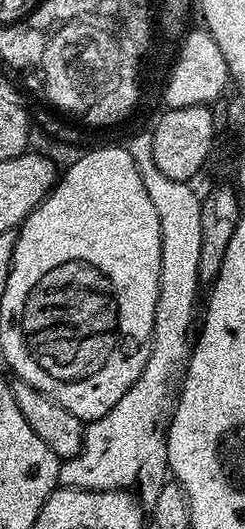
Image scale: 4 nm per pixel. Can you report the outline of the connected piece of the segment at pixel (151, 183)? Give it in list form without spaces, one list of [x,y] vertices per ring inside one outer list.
[[[153,131],[138,132],[130,140],[128,151],[130,160],[136,162],[140,170],[140,178],[144,178],[144,190],[148,190],[148,198],[152,198],[152,206],[156,206],[156,214],[160,218],[160,238],[162,239],[162,257],[160,258],[160,294],[156,302],[156,322],[154,323],[154,341],[150,347],[150,357],[140,374],[140,378],[104,414],[104,418],[96,418],[86,424],[86,433],[80,454],[71,460],[63,460],[58,465],[58,482],[64,488],[79,488],[93,492],[117,492],[129,489],[129,484],[138,483],[146,495],[145,503],[153,506],[156,494],[160,494],[162,485],[168,480],[168,465],[166,463],[166,429],[176,403],[176,389],[180,384],[186,362],[190,359],[192,351],[192,336],[189,336],[190,327],[195,327],[194,311],[199,311],[198,288],[200,281],[201,250],[201,208],[200,196],[190,189],[191,185],[184,180],[173,180],[160,172],[152,158]]]

